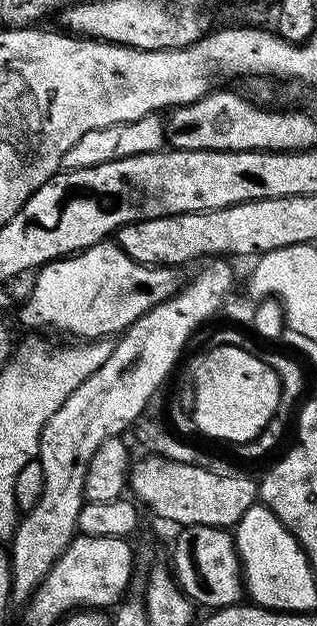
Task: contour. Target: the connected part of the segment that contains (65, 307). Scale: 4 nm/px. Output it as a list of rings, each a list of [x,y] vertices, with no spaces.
[[[105,238],[93,248],[86,248],[58,260],[51,260],[35,273],[32,293],[24,304],[24,320],[32,328],[57,328],[60,332],[69,332],[80,336],[81,341],[95,342],[101,338],[112,338],[123,333],[144,312],[176,295],[182,287],[182,279],[175,267],[139,264],[132,260],[120,248],[119,244]]]

